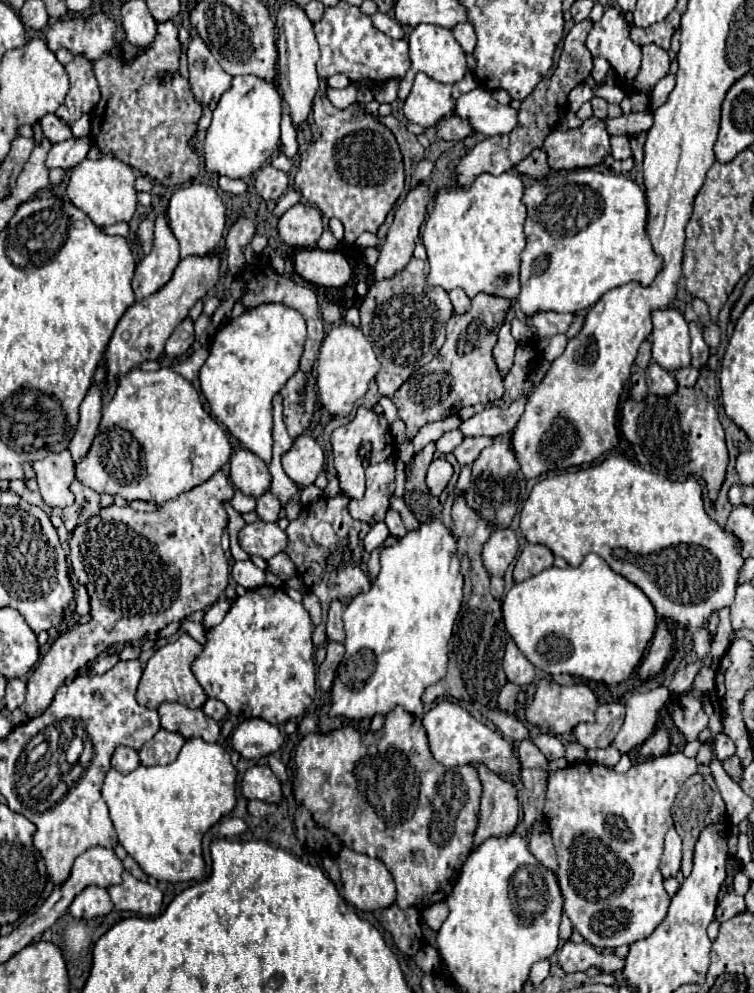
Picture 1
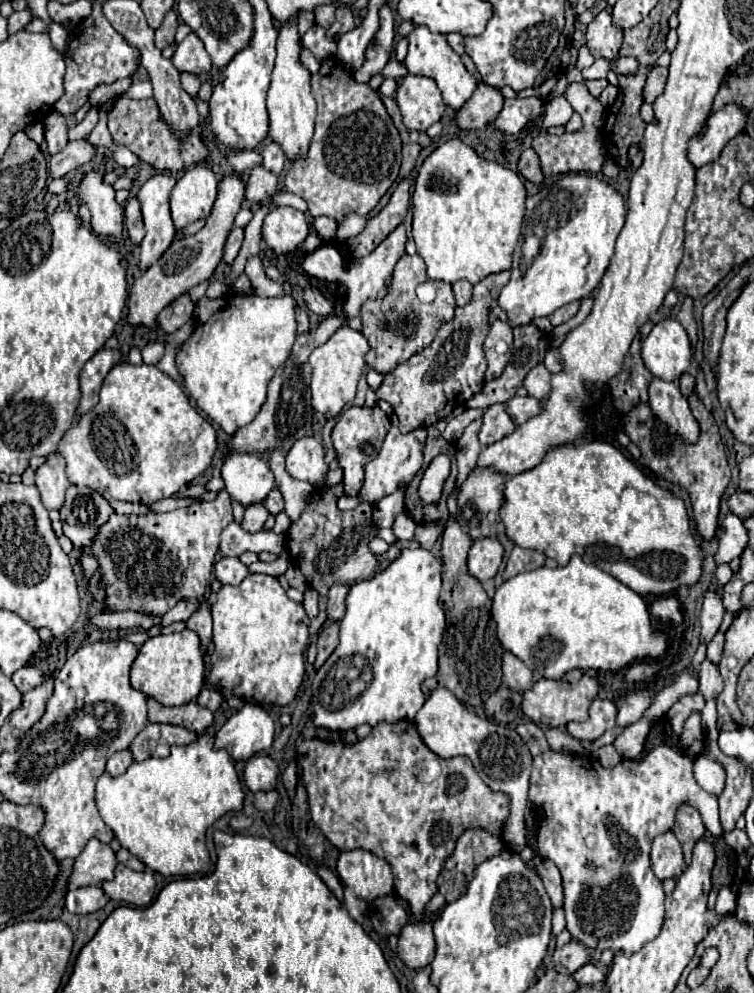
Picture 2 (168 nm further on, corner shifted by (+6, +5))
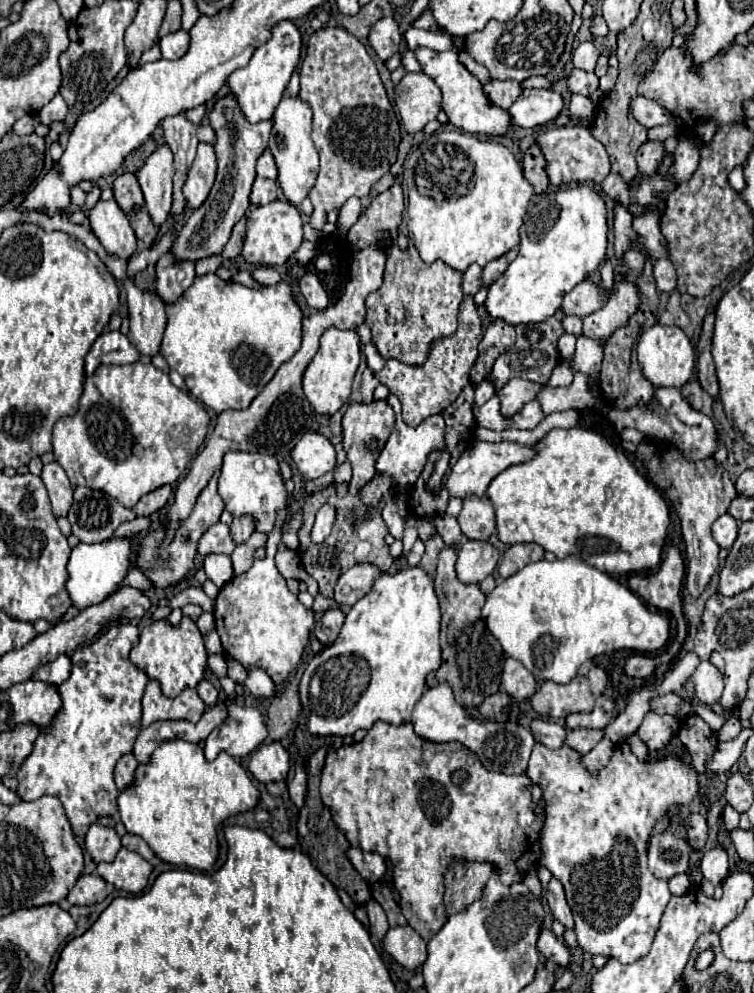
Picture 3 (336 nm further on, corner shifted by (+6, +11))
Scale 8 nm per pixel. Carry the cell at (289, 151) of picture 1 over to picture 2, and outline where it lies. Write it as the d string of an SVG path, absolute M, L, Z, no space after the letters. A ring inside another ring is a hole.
M270 143L264 151L262 151L262 167L268 169L274 175L280 175L284 169L284 155L282 149L276 143Z

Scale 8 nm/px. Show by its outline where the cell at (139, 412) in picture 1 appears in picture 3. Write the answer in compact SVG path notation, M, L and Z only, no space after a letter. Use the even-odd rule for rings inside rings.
M140 361L136 363L128 363L128 365L100 365L92 377L86 377L84 381L84 393L80 397L80 409L76 411L76 415L72 417L62 417L56 421L54 425L54 435L52 435L52 443L54 443L54 457L56 461L64 467L68 479L72 485L86 485L90 489L98 489L108 493L110 497L118 499L124 507L134 507L142 495L162 487L162 485L174 485L178 483L184 475L188 465L194 461L194 457L198 455L198 451L204 445L204 437L208 435L208 427L210 427L210 415L206 409L202 409L186 391L178 389L176 385L172 385L172 381L168 379L168 375L160 369L156 369L154 365L144 365Z

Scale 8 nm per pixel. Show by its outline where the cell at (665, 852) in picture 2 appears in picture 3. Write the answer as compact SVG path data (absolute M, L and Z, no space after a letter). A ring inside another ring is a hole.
M672 831L654 835L648 845L648 865L650 871L668 881L672 875L686 873L690 859L690 847L682 837L676 837Z

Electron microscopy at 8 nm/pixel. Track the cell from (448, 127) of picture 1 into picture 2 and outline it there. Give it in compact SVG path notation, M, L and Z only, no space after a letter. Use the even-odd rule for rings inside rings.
M480 83L474 95L466 101L466 105L460 111L456 111L456 123L460 129L470 129L470 131L484 129L498 117L502 105L504 97L500 89Z

